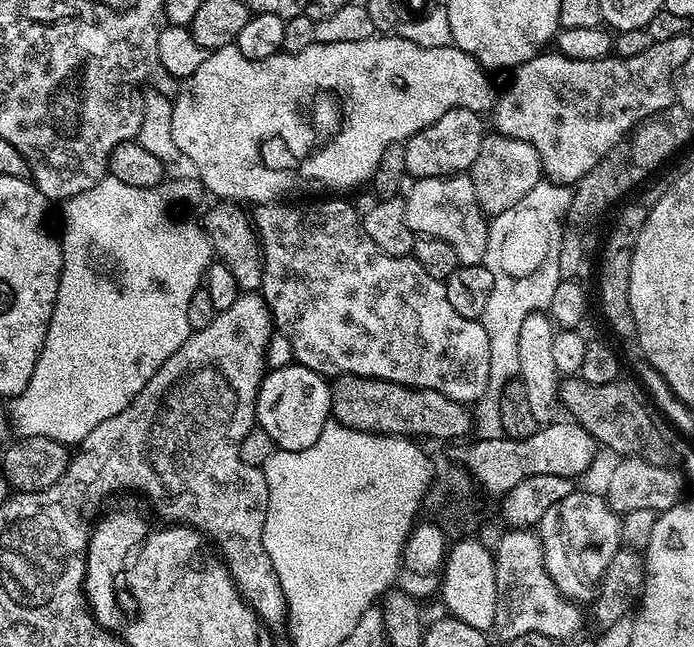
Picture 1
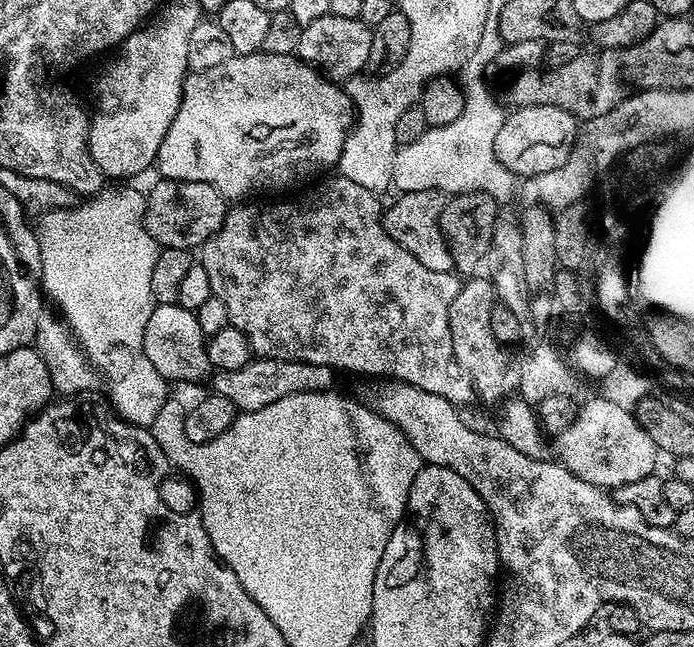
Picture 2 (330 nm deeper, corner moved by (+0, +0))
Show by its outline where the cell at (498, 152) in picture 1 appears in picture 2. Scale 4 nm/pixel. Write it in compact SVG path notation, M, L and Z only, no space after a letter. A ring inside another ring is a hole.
M526 106L509 111L502 122L502 130L498 130L498 138L494 138L494 154L506 170L510 170L517 178L527 178L546 174L550 170L558 170L558 166L565 164L570 158L572 148L576 144L578 135L578 121L571 112L562 110L558 106Z

